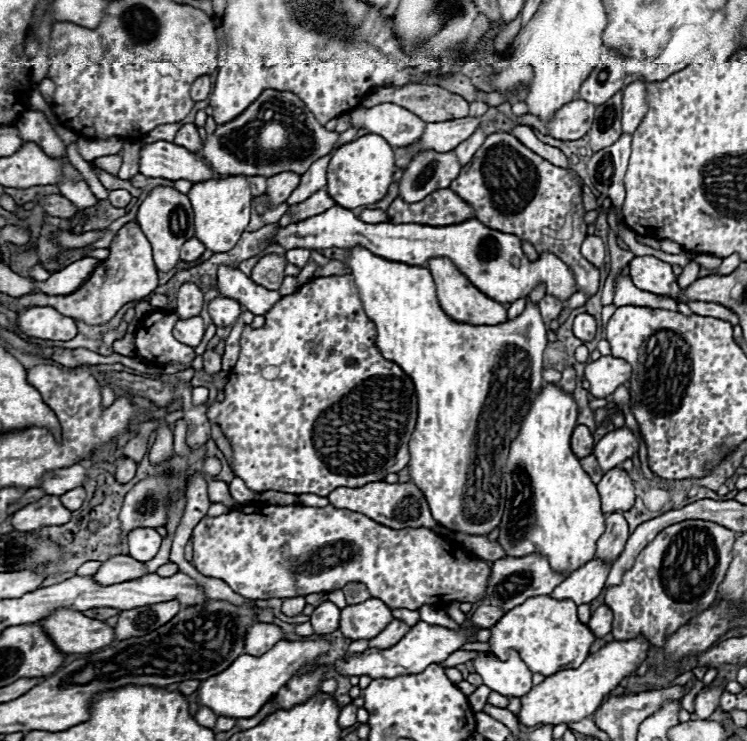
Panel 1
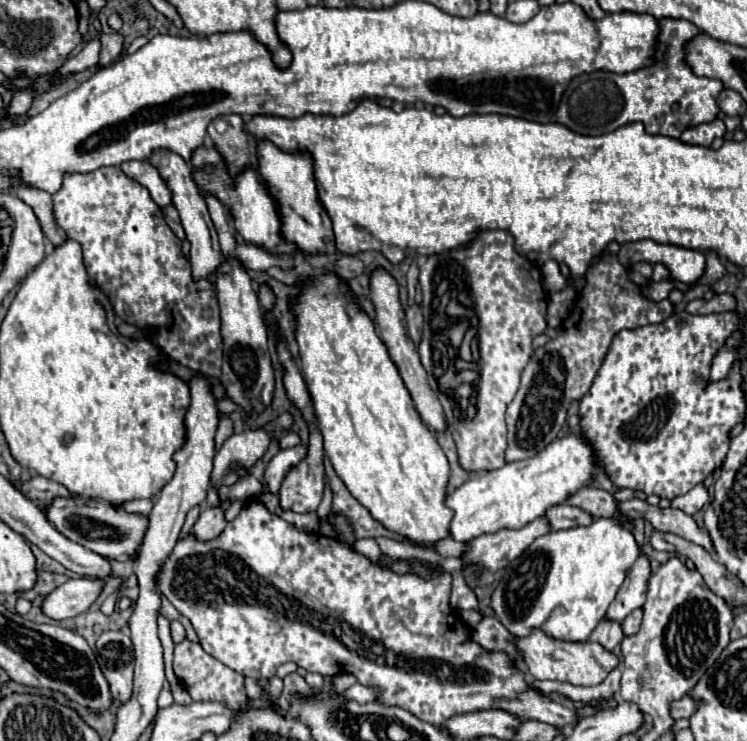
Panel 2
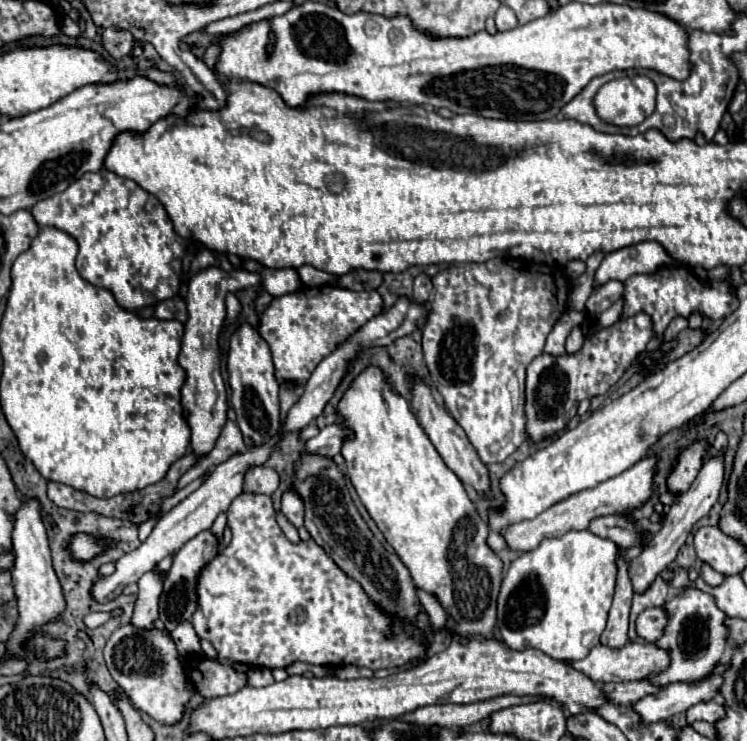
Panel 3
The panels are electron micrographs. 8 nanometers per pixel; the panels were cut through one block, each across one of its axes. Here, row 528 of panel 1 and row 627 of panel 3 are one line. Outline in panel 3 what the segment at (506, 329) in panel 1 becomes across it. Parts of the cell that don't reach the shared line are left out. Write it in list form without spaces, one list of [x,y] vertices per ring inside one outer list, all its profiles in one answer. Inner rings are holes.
[[[368,366],[342,394],[336,412],[342,416],[340,426],[352,430],[354,434],[352,438],[344,438],[340,450],[346,460],[346,476],[350,478],[368,514],[382,530],[386,542],[410,570],[414,584],[426,592],[432,592],[442,602],[448,614],[448,630],[458,632],[462,638],[470,634],[492,638],[492,630],[496,626],[496,598],[502,584],[502,560],[486,544],[486,520],[478,516],[462,482],[436,452],[434,444],[410,410],[408,400],[392,390],[388,376],[380,368]]]

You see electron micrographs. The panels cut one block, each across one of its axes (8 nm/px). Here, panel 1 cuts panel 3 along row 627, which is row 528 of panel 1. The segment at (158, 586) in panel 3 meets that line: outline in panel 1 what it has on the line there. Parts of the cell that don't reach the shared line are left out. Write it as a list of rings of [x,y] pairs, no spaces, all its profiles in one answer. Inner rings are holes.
[[[134,528],[128,534],[130,556],[136,558],[138,562],[148,562],[156,556],[160,542],[162,542],[162,536],[154,528]]]

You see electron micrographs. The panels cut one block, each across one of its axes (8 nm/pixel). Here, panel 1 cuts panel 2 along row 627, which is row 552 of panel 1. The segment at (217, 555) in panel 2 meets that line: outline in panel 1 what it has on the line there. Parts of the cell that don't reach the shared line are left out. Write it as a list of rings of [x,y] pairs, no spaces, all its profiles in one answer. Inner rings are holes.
[[[292,504],[292,506],[240,506],[228,514],[220,514],[220,516],[204,516],[196,528],[192,530],[192,544],[194,544],[194,558],[192,558],[192,566],[208,576],[208,578],[218,578],[224,580],[226,584],[232,586],[234,592],[242,594],[244,598],[250,600],[268,600],[268,598],[292,598],[292,596],[306,596],[306,594],[316,594],[316,592],[334,592],[344,588],[350,582],[362,582],[368,586],[372,598],[380,598],[384,604],[388,604],[390,608],[408,608],[408,610],[418,610],[424,604],[448,604],[448,602],[476,602],[476,600],[484,600],[486,598],[486,586],[488,586],[488,576],[490,576],[490,564],[486,564],[484,560],[472,558],[468,552],[464,552],[460,546],[456,546],[450,540],[444,540],[442,536],[438,536],[434,530],[430,528],[402,528],[402,530],[392,530],[386,528],[374,520],[370,520],[368,516],[362,516],[358,512],[338,512],[338,508],[330,508],[328,506],[300,506],[300,504]]]

